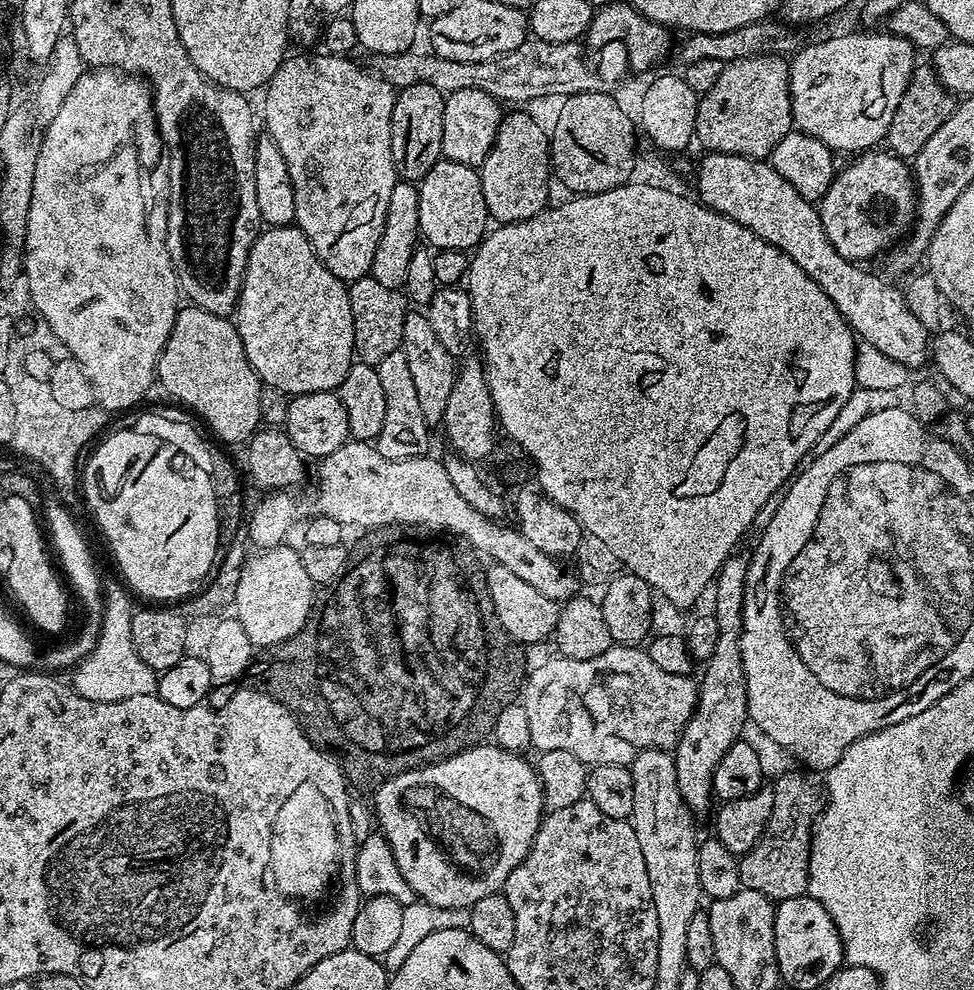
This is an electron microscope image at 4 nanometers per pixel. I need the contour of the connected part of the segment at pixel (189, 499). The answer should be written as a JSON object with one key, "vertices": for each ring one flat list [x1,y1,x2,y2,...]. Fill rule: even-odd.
{"vertices":[[115,431,106,436,91,449,93,452,92,457,91,452,87,457,88,465,87,460,83,465,83,499,88,499,96,515,96,524,108,539,108,548,125,576,123,579,127,587,133,593,149,596,152,602,182,601,209,579,217,563,212,556,212,548,216,548,218,506,212,497,212,488,208,488,208,480,204,480,200,472,188,472,188,480,184,480,184,476,180,476,180,468,172,468,172,452,168,452,168,448,164,448,164,452,156,452,156,444,148,448,148,440,144,440,144,436,119,436]]}

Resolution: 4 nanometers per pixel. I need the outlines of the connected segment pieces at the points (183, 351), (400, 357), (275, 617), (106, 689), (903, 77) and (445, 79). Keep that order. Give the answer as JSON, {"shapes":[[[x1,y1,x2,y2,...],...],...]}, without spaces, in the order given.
{"shapes":[[[184,306,177,311,170,338,156,363,156,380,176,400,181,400,192,412,197,412,208,423,208,428,224,444,240,444,252,439,261,427,258,398,262,381,250,366,242,338,229,317,210,314,195,306]],[[402,351,389,354,382,362,375,365,378,378,382,381,382,390,386,397,386,419,382,422,382,430,374,442,378,454,387,460,405,460,429,455,428,431,430,425,422,416,421,405,417,399,413,376,406,354]],[[287,543,279,544,277,548,265,548,256,554,260,556,245,559,238,578,234,616,242,630,246,630,252,645,260,650,267,650,301,632,312,615,312,579,306,574,306,566,302,566,299,551,288,547]],[[123,583,112,588,112,596,103,595,104,613,100,636,88,655,71,669,70,683,82,698,90,698,90,702,122,702,122,698,135,698,137,694,153,694,156,691,157,673,152,671,142,658,138,658,138,650,134,650,134,634,132,633,133,597]],[[864,30,868,32,844,32,841,36,832,36,829,40,820,40,817,44,805,43,791,57,790,67,788,70,788,81,790,82,790,94,792,95,792,123,799,131,810,134,814,138,821,140,826,147,832,149,833,153,852,152,848,154,859,154,877,147,876,144,885,139,888,134,888,127,894,118,894,110,898,110,898,102,902,102,902,94,906,94,906,86,912,77,913,68,917,67,918,56,917,49,913,48,911,42,901,36,893,36,887,30]],[[535,38,524,40,518,50,510,50,482,62,454,62,427,51,416,51,409,50,389,56,373,55,371,71,397,90,419,84,429,84,445,94,473,88,490,94,505,105,512,104,508,106,524,106,527,100,540,100,543,96,567,98,583,92,611,93,612,87,630,72,628,51,622,40,606,42,606,46,591,53,592,57,588,57,585,47,575,40,555,44]]]}

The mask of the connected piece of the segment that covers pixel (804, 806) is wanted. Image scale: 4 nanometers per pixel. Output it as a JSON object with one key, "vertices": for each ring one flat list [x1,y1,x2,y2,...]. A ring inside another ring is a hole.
{"vertices":[[799,770,784,772,777,784,771,785,774,794,774,810,762,838,744,856,739,857,741,885,750,890,758,890,767,900,779,902,786,898,798,898,808,890,808,863,812,849,812,834,826,803,826,780,819,771]]}

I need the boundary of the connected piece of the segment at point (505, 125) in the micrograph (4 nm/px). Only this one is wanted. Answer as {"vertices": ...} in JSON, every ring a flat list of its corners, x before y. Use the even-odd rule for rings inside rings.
{"vertices":[[512,110,500,121,500,129,494,138,494,146,486,154,484,163,479,165,482,182,482,198,486,198,486,210,497,225,517,224,526,218,534,218,549,207,548,176,550,180,550,136,538,121,527,116,524,110]]}

